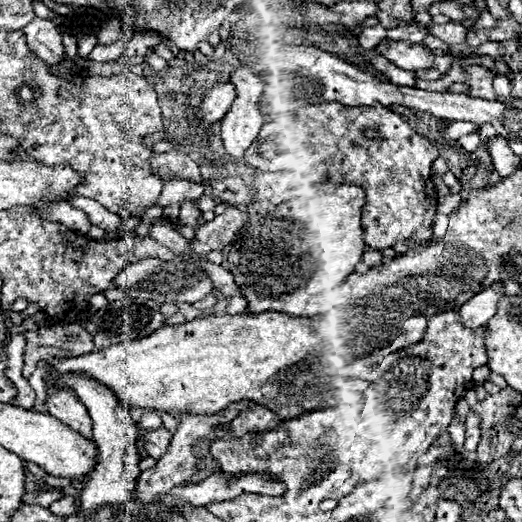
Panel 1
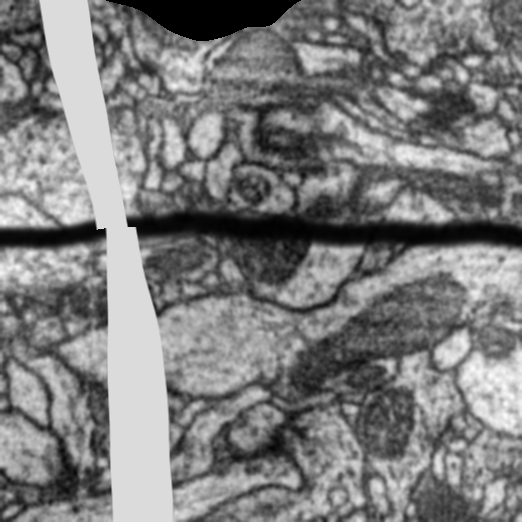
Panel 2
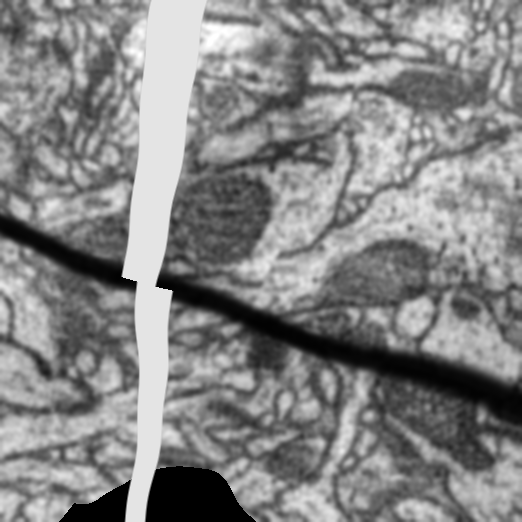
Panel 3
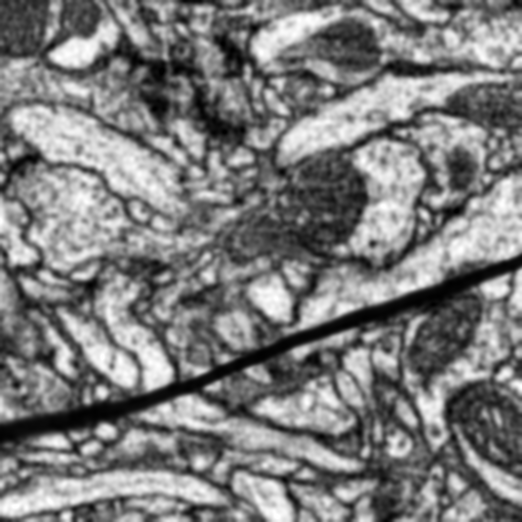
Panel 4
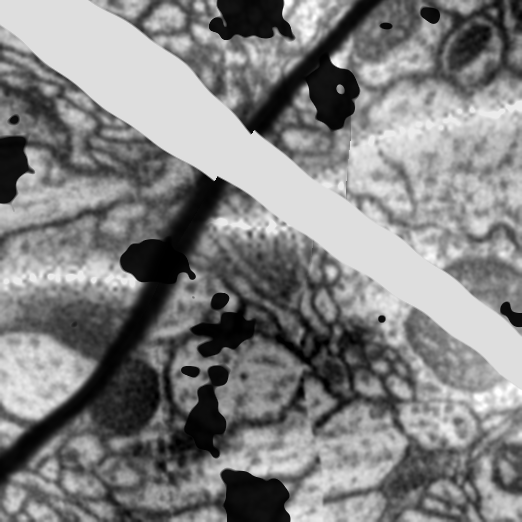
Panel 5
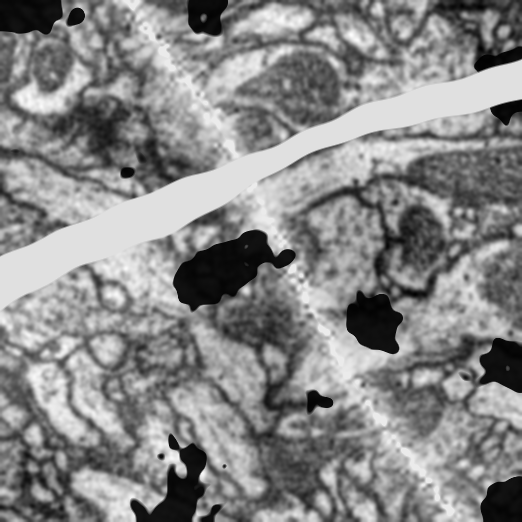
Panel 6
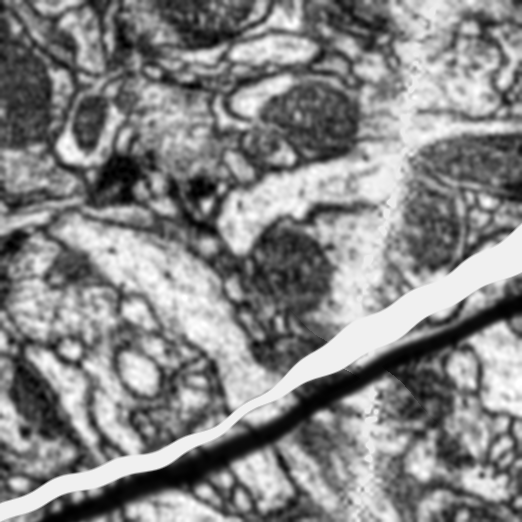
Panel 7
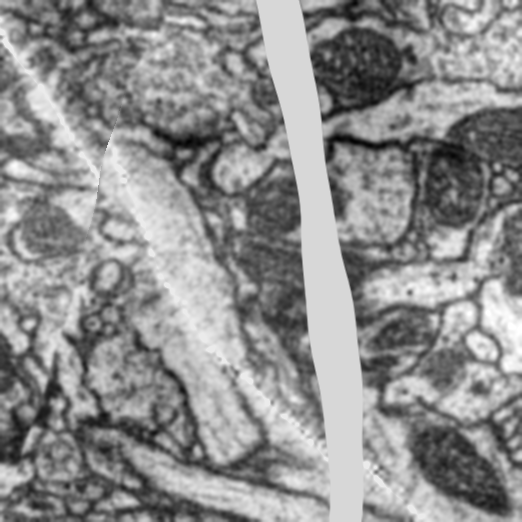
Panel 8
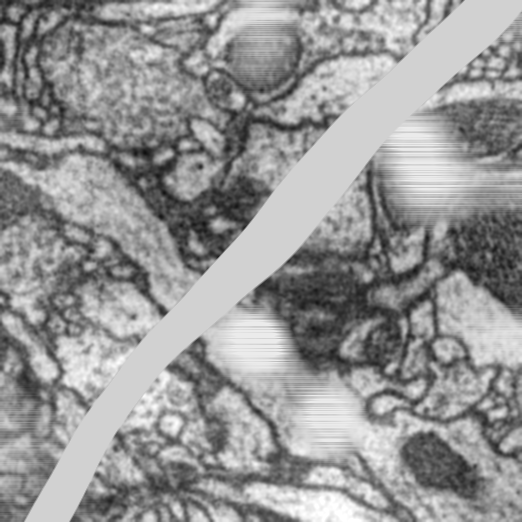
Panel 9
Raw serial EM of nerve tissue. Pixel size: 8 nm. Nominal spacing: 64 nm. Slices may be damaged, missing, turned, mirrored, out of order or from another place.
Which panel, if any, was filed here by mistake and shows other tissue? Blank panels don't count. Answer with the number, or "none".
5

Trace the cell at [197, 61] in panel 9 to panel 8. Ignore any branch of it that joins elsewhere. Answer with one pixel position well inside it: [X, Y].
[234, 63]

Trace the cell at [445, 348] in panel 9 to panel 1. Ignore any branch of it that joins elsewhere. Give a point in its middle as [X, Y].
[477, 313]

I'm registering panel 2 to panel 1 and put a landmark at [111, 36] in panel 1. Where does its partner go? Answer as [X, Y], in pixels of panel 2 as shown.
[109, 64]

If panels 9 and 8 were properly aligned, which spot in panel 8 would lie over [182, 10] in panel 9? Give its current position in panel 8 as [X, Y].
[242, 10]

